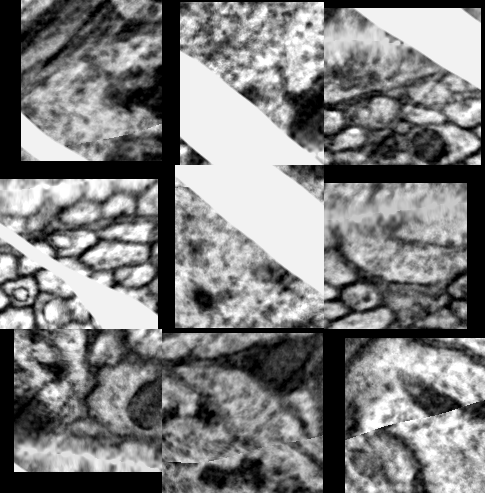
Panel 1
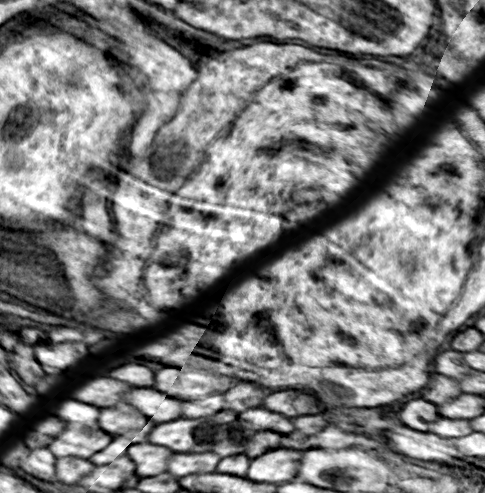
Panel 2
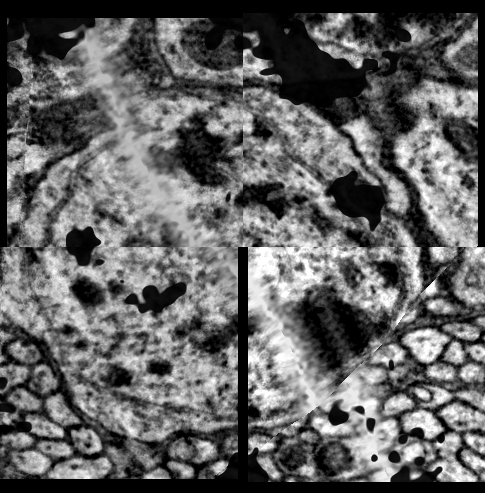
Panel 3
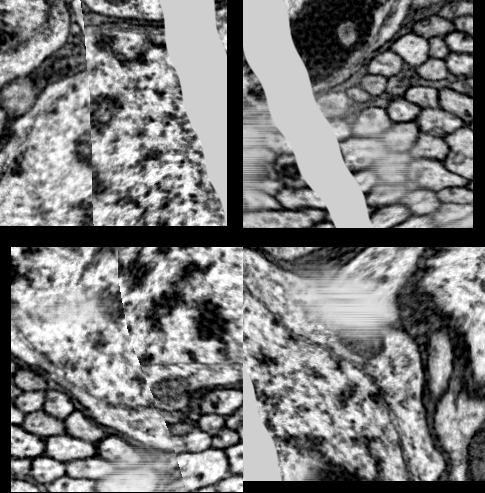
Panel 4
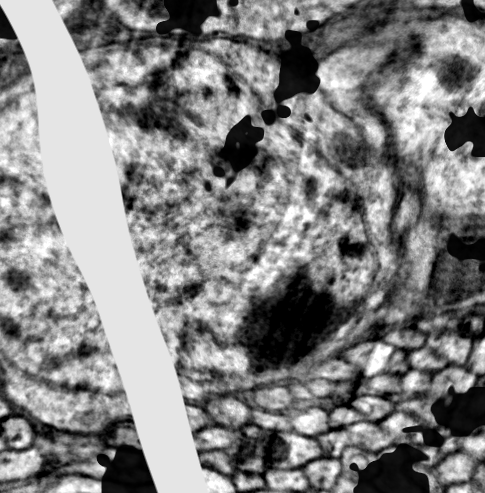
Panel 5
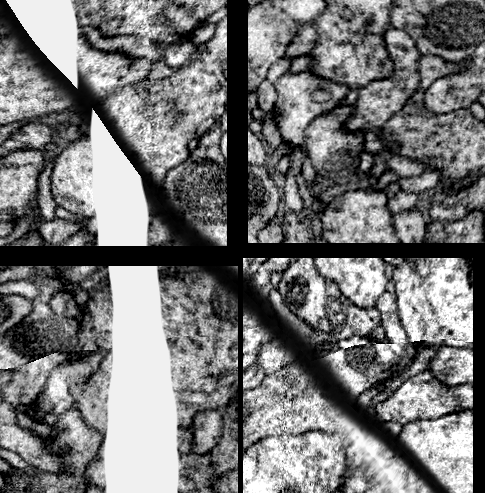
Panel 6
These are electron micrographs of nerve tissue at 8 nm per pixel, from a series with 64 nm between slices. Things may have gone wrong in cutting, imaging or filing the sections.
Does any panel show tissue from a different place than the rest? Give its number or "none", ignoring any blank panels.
6

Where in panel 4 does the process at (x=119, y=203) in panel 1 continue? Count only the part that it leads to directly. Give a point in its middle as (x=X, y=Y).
(x=460, y=65)

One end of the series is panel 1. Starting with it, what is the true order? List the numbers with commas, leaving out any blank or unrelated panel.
1, 3, 5, 2, 4

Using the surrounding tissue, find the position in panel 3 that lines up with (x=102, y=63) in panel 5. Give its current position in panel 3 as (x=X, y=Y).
(x=141, y=107)

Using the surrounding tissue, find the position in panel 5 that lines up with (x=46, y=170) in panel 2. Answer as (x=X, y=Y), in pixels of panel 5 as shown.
(x=460, y=158)

